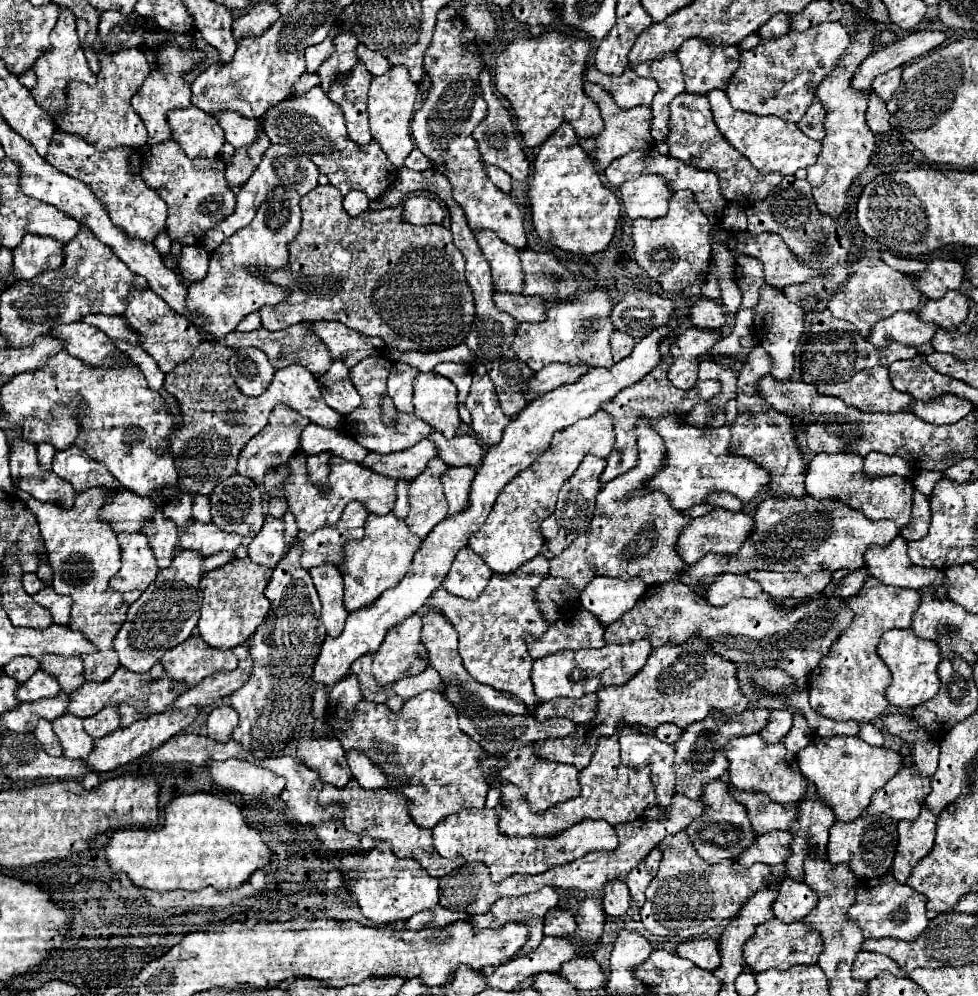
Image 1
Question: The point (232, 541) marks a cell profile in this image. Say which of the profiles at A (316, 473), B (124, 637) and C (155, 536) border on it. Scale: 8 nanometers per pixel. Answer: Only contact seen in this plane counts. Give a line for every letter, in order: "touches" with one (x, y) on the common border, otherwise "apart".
A: apart
B: touches (193, 550)
C: touches (178, 538)

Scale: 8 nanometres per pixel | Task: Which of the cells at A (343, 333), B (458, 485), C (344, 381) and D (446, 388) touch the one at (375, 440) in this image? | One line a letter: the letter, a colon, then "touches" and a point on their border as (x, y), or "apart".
A: touches (366, 358)
B: apart
C: touches (357, 392)
D: touches (423, 420)

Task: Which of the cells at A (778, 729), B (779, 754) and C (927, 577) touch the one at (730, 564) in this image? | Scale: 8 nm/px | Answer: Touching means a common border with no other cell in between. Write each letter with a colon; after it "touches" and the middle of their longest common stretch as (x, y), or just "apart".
A: apart
B: apart
C: touches (879, 546)

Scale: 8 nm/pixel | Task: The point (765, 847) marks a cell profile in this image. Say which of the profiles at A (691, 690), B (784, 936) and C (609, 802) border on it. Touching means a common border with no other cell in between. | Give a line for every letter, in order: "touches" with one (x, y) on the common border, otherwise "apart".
A: apart
B: apart
C: apart

